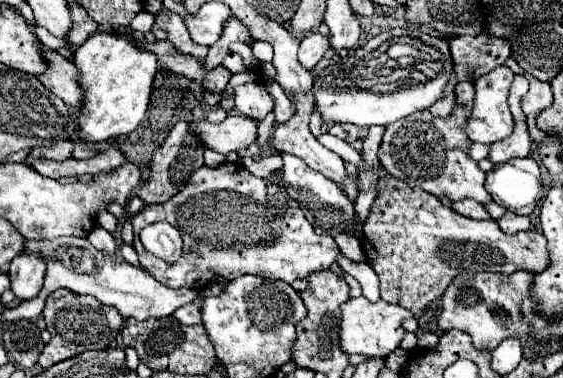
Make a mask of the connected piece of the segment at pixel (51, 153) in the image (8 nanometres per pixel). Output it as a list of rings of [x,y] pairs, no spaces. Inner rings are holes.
[[[63,141],[59,145],[53,145],[53,147],[37,147],[33,149],[27,159],[23,161],[25,165],[29,165],[33,159],[53,159],[53,161],[65,161],[71,157],[71,151],[73,151],[73,143],[71,141]]]

